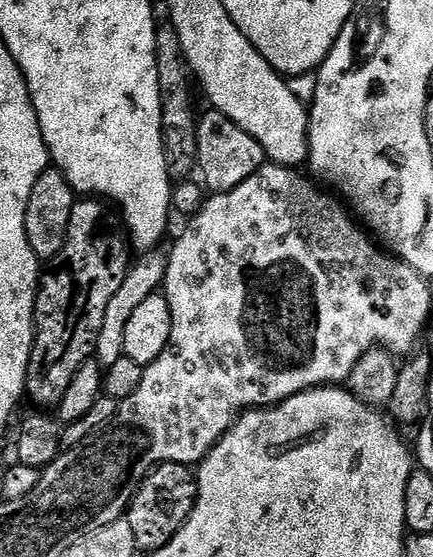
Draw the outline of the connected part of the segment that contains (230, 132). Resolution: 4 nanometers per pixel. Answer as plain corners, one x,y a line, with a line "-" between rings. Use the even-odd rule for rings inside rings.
216,111
200,114
197,122
197,169
204,188
210,194
229,193
239,183
251,179
255,171
266,164
263,147
254,138
243,131
227,115
-
201,173
201,176
200,176

